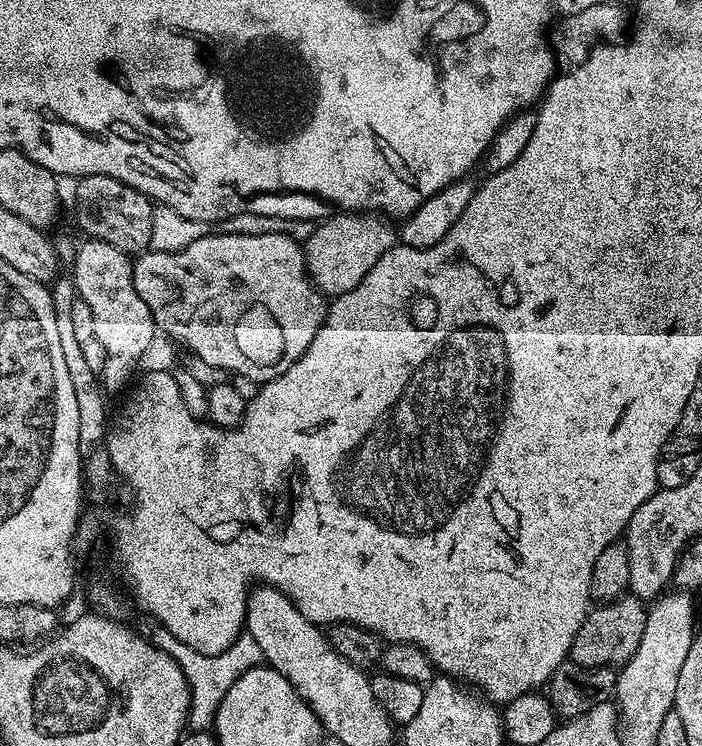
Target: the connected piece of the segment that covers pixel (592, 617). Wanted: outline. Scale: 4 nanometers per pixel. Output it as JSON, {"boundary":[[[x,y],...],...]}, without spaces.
{"boundary":[[[631,594],[593,607],[585,616],[578,634],[574,634],[571,663],[583,668],[619,669],[631,658],[634,650],[638,650],[638,642],[642,642],[642,630],[646,630],[647,617],[648,608],[645,601]]]}

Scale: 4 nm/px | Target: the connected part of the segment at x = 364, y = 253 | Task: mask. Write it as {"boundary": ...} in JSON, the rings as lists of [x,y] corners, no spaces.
{"boundary":[[[333,214],[327,220],[315,225],[313,233],[303,244],[304,269],[308,278],[321,294],[335,298],[354,290],[370,266],[386,254],[397,243],[398,237],[392,233],[389,221],[380,214]]]}

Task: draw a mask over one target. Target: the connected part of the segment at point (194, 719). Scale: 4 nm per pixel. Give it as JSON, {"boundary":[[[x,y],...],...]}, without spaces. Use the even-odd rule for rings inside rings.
{"boundary":[[[157,627],[155,631],[156,647],[161,648],[166,654],[170,654],[170,658],[174,658],[174,662],[178,662],[178,666],[182,666],[182,674],[186,674],[186,682],[190,686],[192,695],[192,705],[188,711],[188,728],[192,730],[211,729],[218,706],[222,702],[222,698],[226,698],[226,690],[230,690],[230,686],[234,686],[234,682],[238,682],[238,678],[246,670],[261,667],[264,660],[263,650],[250,635],[241,634],[230,647],[222,650],[222,654],[207,656],[198,654],[198,650],[178,642],[178,638],[174,638],[174,634],[170,634],[165,628]]]}

